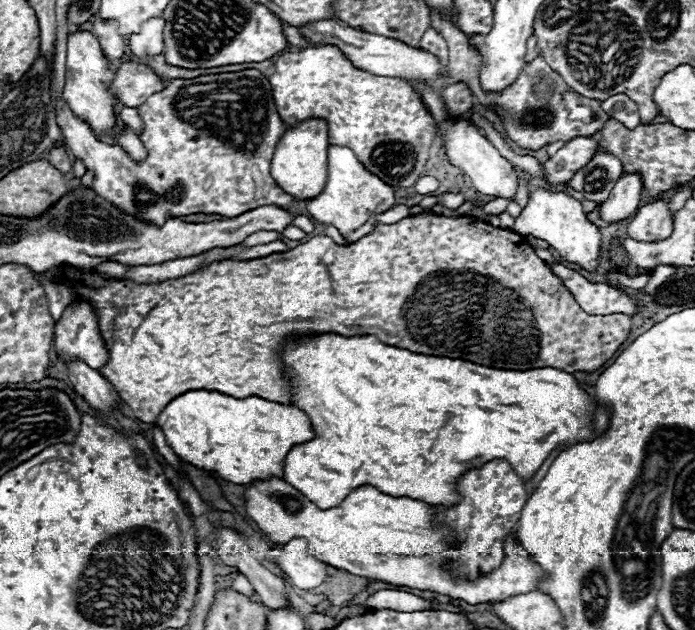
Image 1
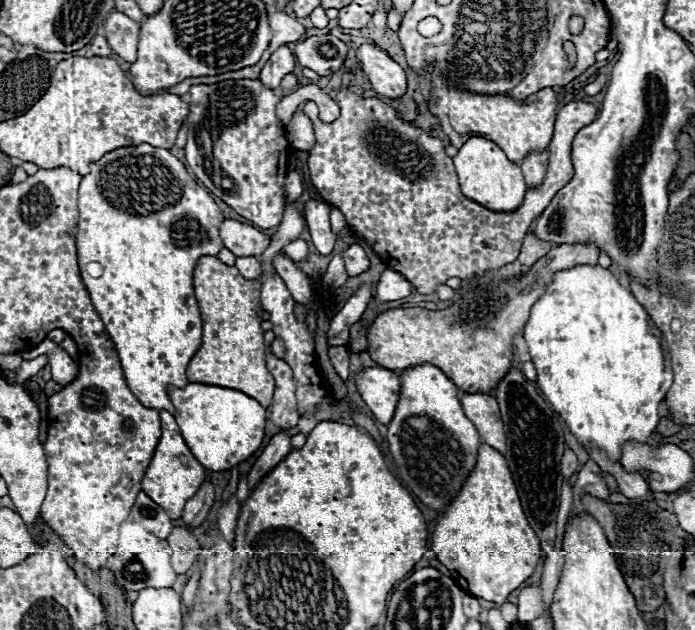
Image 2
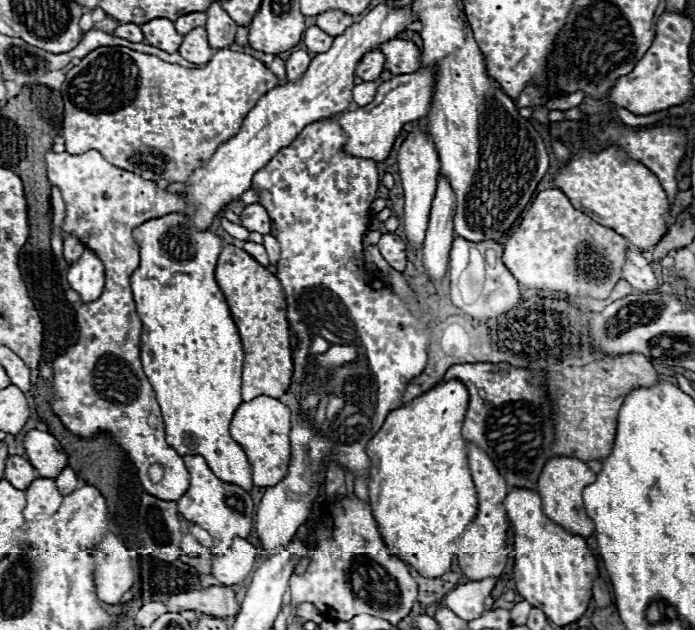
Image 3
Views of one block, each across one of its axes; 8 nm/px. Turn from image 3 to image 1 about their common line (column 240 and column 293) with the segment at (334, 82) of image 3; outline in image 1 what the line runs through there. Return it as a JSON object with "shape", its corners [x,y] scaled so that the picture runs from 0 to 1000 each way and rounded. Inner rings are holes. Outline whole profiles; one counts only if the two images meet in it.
{"shape":[[[440,187],[423,203],[412,203],[391,244],[391,283],[412,308],[423,308],[429,317],[455,314],[472,286],[472,229],[472,197],[463,187]]]}

